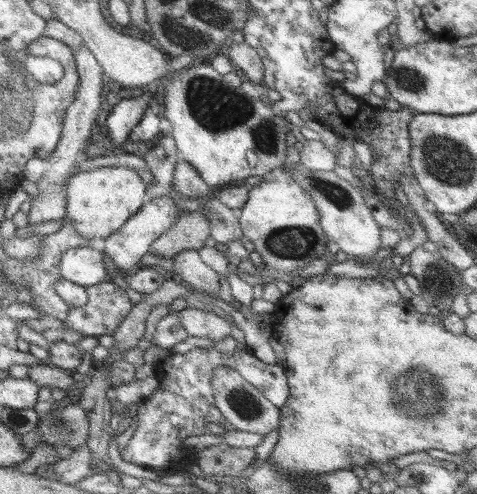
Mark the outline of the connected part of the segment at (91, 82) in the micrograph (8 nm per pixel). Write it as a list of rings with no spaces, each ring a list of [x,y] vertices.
[[[82,47],[80,53],[76,55],[78,71],[81,75],[81,89],[79,89],[74,105],[70,106],[69,113],[67,113],[64,135],[62,135],[60,146],[45,160],[48,168],[46,174],[39,181],[38,188],[40,188],[41,193],[39,193],[37,199],[34,199],[33,208],[29,213],[29,220],[31,221],[29,226],[37,226],[42,222],[67,218],[66,185],[68,185],[68,182],[66,181],[70,181],[70,177],[74,177],[78,173],[76,165],[82,159],[83,152],[92,137],[92,129],[96,125],[96,119],[102,111],[102,99],[104,99],[102,93],[104,93],[104,86],[107,81],[105,71],[96,55],[88,47]]]

